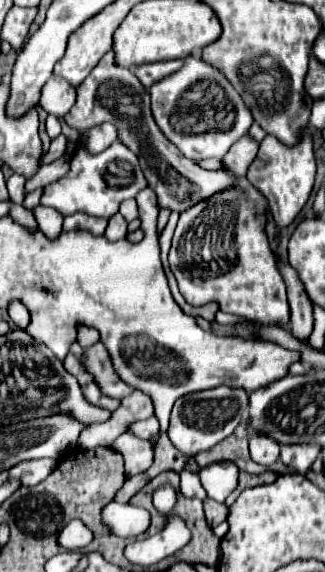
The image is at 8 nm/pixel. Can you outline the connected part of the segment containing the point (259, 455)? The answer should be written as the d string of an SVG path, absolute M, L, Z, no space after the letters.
M251 434L249 450L251 450L251 458L257 464L271 466L273 462L279 460L279 446L277 446L277 442L273 442L273 438L265 438L265 434Z

